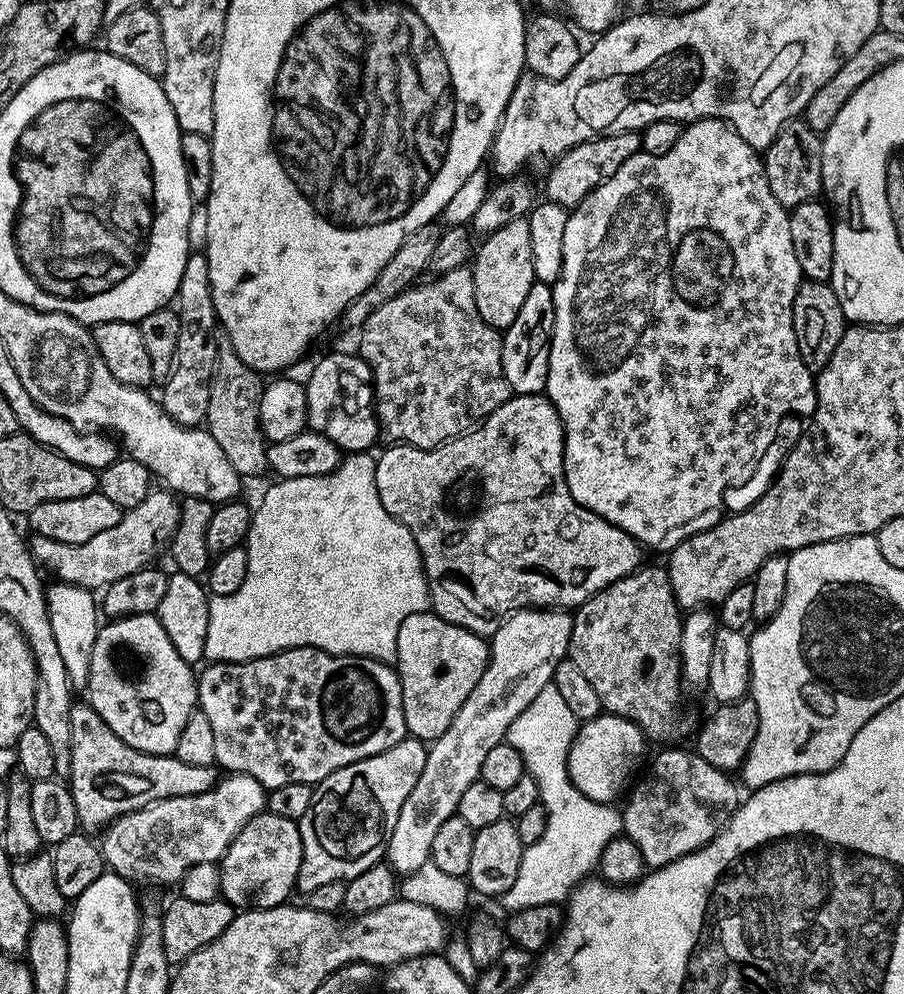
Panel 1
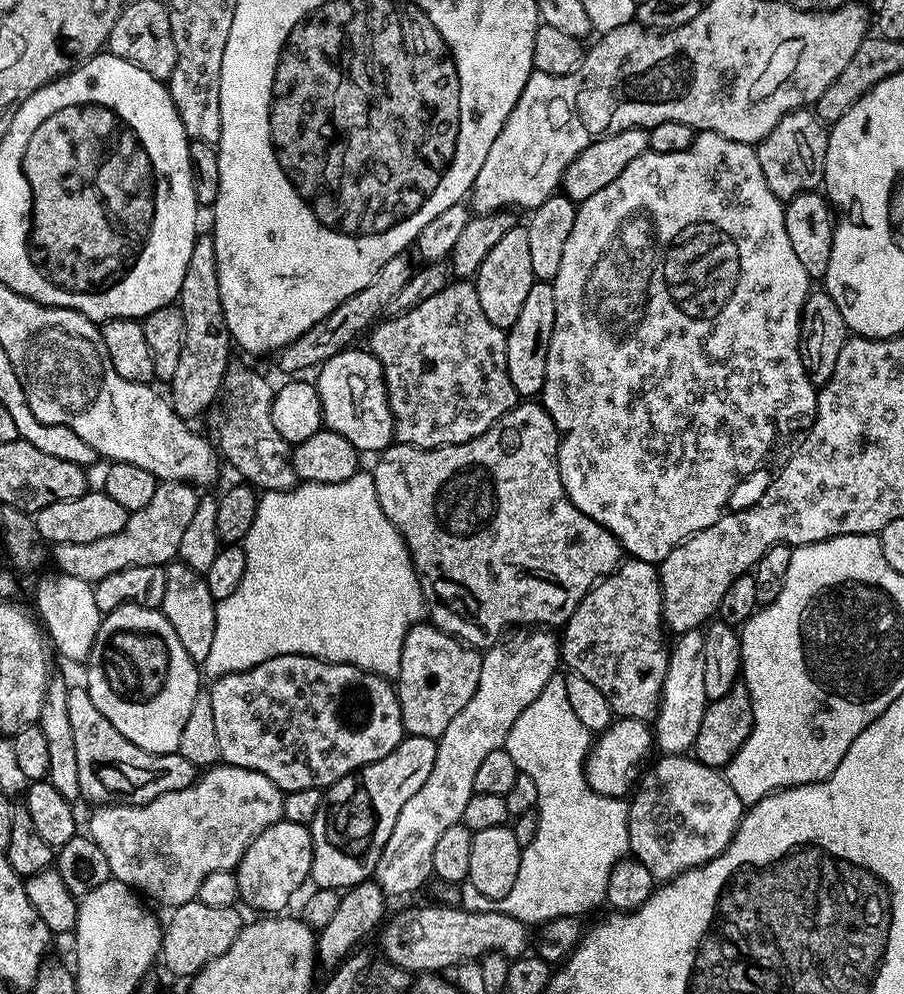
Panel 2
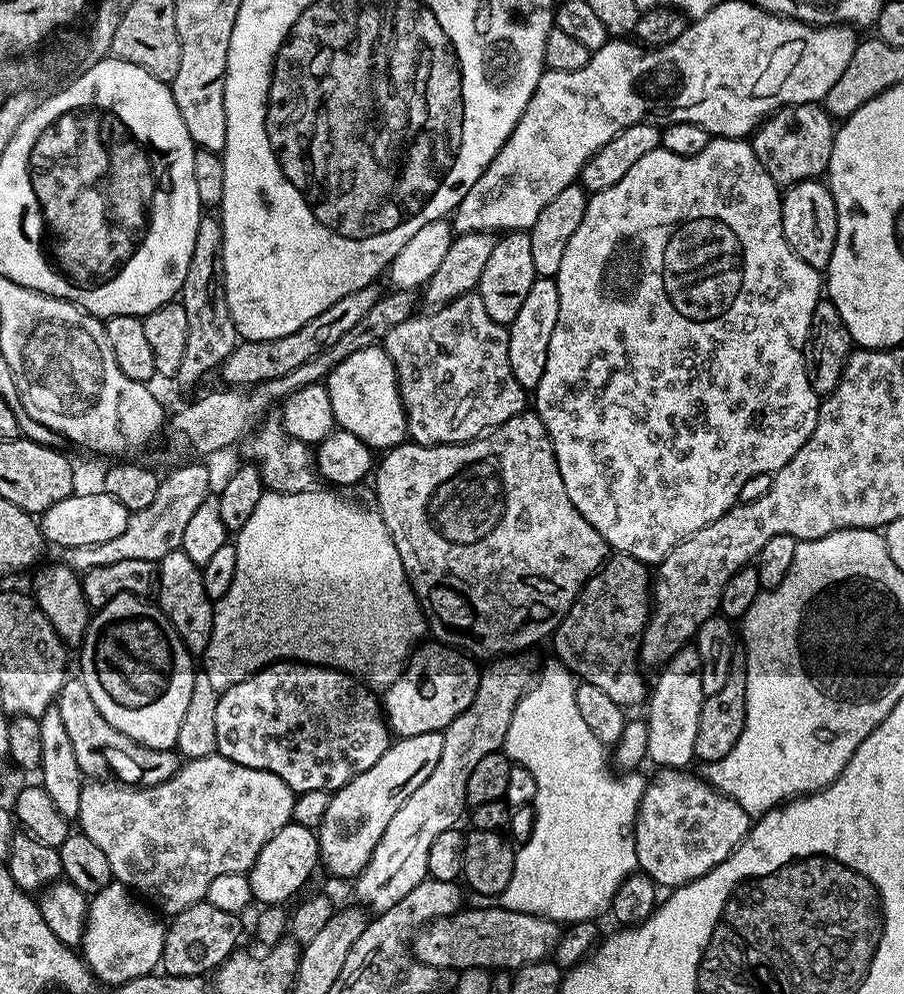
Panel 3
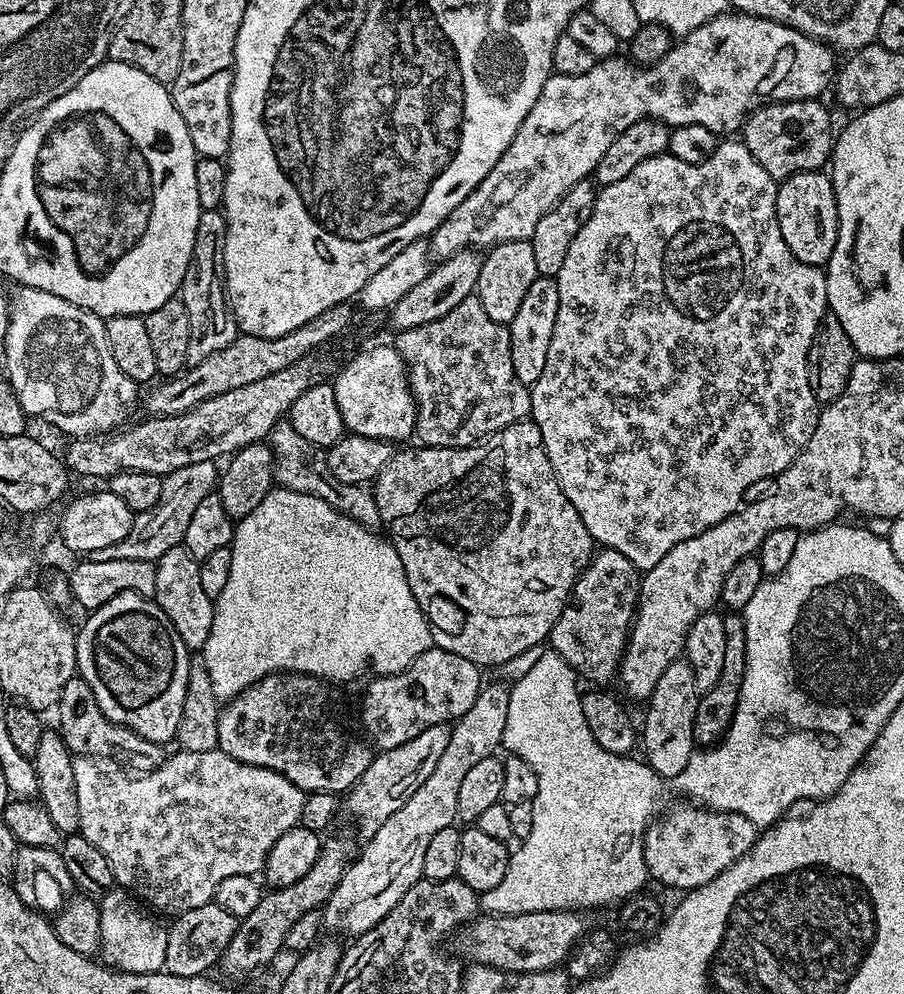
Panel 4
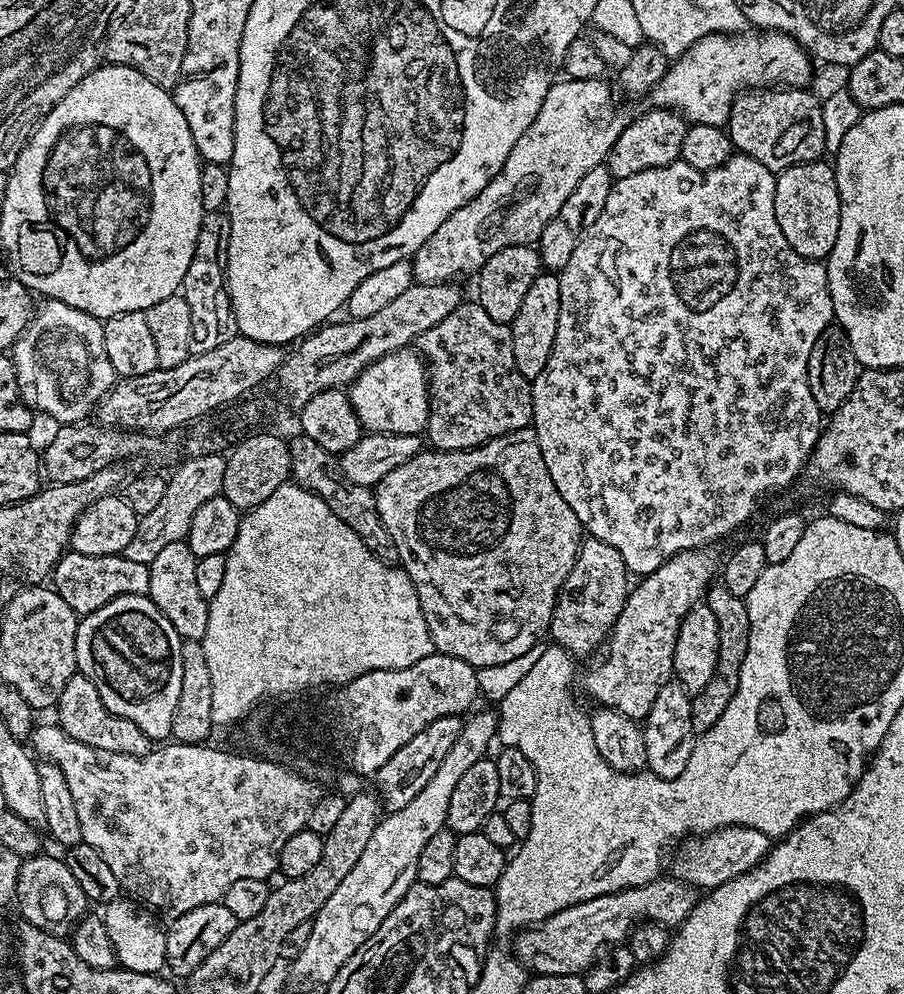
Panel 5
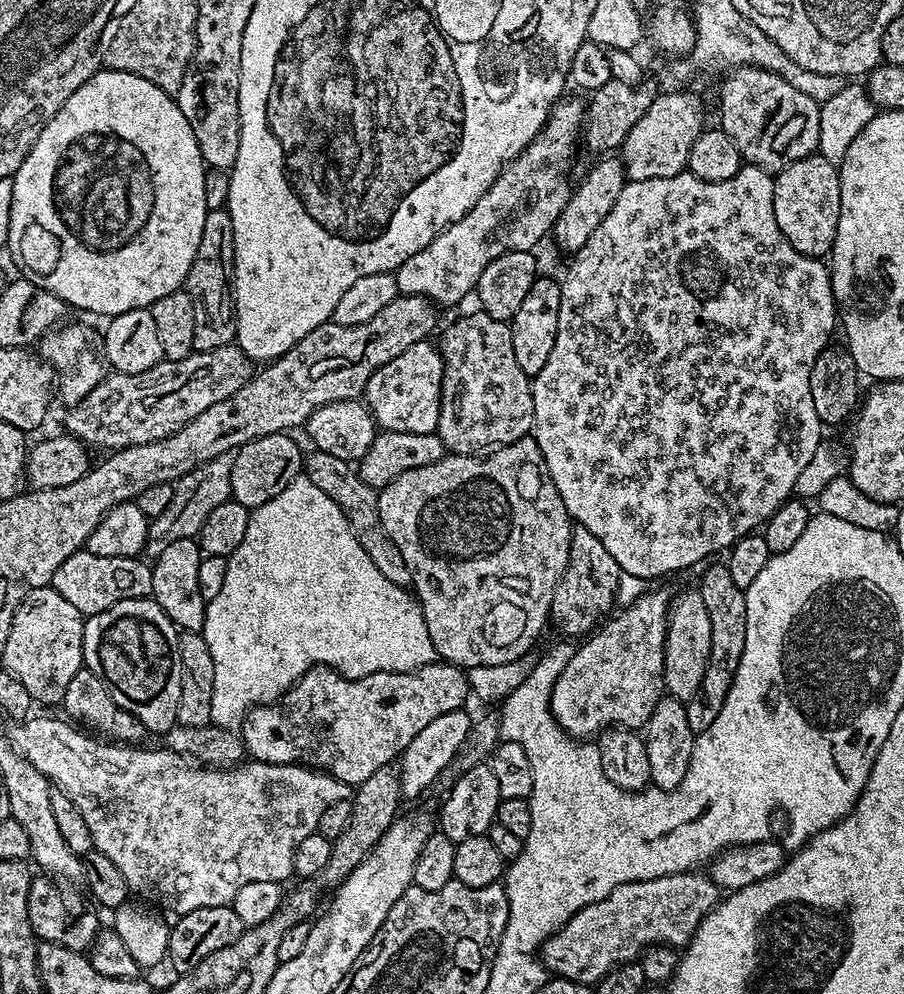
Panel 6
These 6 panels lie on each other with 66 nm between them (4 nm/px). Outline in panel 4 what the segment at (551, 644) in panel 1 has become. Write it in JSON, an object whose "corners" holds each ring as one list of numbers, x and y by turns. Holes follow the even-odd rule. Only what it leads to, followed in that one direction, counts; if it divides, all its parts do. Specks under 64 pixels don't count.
{"corners":[[492,684,481,687,478,698,474,698,474,706,466,710,459,720,451,725,450,743,442,758,438,758,438,766,434,766,430,778,406,798,406,802,378,830,367,837,368,844,359,849,352,865,346,870,342,882,334,890,334,894,324,905,324,928,329,933,345,932,348,938,365,936,371,928,376,928,394,906,422,879,422,857,426,855,426,846,430,838,438,834,438,830,446,830,457,823,458,789,466,773,482,758,493,755,501,747,506,730,506,706,508,705,507,687]]}

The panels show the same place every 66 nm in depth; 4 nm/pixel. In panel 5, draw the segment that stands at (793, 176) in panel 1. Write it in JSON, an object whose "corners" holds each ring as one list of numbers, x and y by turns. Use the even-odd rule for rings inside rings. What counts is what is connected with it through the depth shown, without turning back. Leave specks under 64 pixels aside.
{"corners":[[776,86,769,90,767,87,762,87,742,92,736,97,730,110,726,131,737,153,754,158,774,174,779,174,785,172,790,166,814,162,825,155,826,133,822,124,822,112,821,101,815,100,804,88]]}

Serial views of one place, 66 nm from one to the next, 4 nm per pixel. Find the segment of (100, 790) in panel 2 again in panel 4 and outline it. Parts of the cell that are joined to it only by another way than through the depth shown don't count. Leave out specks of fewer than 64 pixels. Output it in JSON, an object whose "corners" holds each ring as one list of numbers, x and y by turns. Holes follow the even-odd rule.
{"corners":[[79,674,72,676,70,682,62,686,60,702,54,712,55,715,60,715,60,737,74,754,105,756,111,760,119,760,121,764,140,774,154,771,158,766,162,766,166,758,165,745,150,742,142,738,142,734,106,718,106,714,102,714,98,706,98,698,94,698,94,690,90,690,88,683]]}

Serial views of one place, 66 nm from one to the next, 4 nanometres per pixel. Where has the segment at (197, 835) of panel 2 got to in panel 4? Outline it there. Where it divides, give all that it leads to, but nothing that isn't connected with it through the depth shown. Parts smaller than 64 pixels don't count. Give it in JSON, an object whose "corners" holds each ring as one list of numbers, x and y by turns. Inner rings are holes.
{"corners":[[176,750,173,756,171,753,164,759,162,766,158,766,152,772,145,772,140,775,133,774,119,760,111,760,105,756,76,754,73,755,72,761,74,762,74,782,78,794,79,835,84,836,86,842,98,846,98,850,102,850,102,854,106,854,106,862,110,862,110,870,114,874,116,884,121,889,131,892,133,896,143,901,149,909,155,910,157,913,165,912,168,918,175,918,186,910,194,910,198,906,213,903,220,883,226,878,234,878,234,874,256,876,263,873,264,863,274,846,274,842,278,842,278,838,282,838,282,834,286,834,299,825,306,795,301,788,294,786,294,782,290,782,290,778,286,778,269,768,238,762,219,750,214,752]]}

